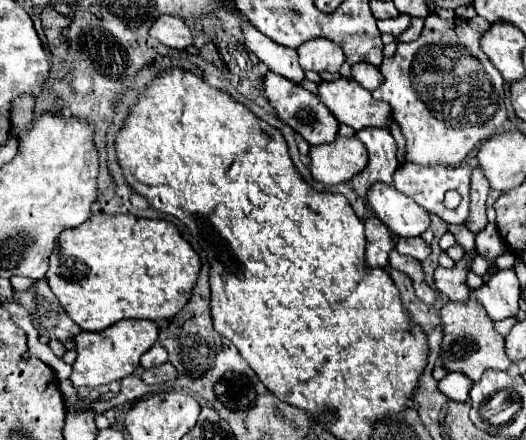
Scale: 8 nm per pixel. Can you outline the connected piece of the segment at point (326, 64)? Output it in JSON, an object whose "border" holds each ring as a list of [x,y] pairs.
{"border":[[[312,39],[302,43],[298,49],[298,57],[300,57],[300,65],[302,69],[310,69],[310,71],[330,71],[330,73],[338,73],[342,63],[344,63],[344,53],[338,45],[326,41],[326,39]]]}

